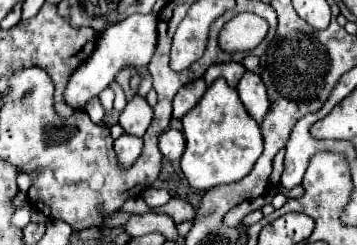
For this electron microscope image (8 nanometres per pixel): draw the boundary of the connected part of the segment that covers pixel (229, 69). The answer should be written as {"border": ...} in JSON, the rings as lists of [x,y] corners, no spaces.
{"border":[[[236,61],[216,63],[216,65],[210,65],[210,69],[204,73],[204,81],[210,85],[214,79],[224,77],[224,79],[228,81],[228,85],[236,87],[244,71],[246,71],[246,69],[244,69],[244,65],[242,65],[242,63],[236,63]]]}

